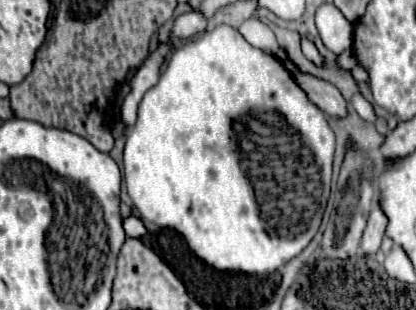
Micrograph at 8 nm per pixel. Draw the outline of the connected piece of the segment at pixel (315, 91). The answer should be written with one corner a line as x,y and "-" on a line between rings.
289,59
283,61
283,65
287,67
287,71
295,79
295,83
307,93
311,103
315,103
323,113
327,113
329,117
345,117
347,115
347,103
337,87
333,87
331,83
327,83
323,79
309,75
309,73
303,73
303,71
299,71
299,75
295,75
295,71
291,71

